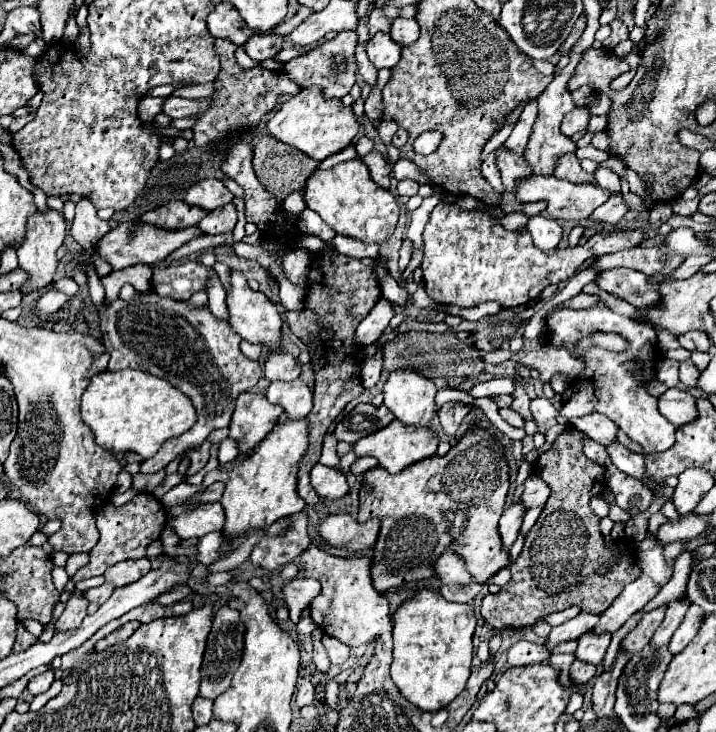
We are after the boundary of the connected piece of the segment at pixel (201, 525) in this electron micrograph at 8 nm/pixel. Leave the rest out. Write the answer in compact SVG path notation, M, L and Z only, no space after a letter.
M202 503L192 513L170 519L168 525L176 531L180 539L204 537L212 531L220 531L224 525L224 507L222 503Z

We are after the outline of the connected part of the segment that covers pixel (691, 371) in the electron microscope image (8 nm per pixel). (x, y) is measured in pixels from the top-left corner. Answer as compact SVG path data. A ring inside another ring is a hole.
M684 359L684 361L680 363L680 381L682 381L686 387L694 387L694 377L698 377L696 365L694 365L690 359Z

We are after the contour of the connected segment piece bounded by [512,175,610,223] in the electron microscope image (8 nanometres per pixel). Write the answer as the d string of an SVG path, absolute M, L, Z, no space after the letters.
M530 175L524 177L522 181L516 183L516 189L512 191L512 195L526 203L526 201L544 201L546 203L546 213L562 223L580 223L582 219L586 219L598 205L602 205L610 193L606 193L604 189L598 189L598 185L574 185L570 181L562 181L556 179L554 175Z

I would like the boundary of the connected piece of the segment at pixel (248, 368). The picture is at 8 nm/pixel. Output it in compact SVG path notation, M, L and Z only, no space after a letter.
M142 295L130 303L116 299L110 307L100 309L100 329L104 347L112 355L110 371L142 369L166 379L192 401L198 415L190 431L168 439L154 457L142 463L142 473L164 469L180 453L200 445L212 429L228 427L236 397L254 387L262 375L260 365L242 355L238 333L226 321L216 319L208 307L190 307L184 301L170 301L158 295Z

